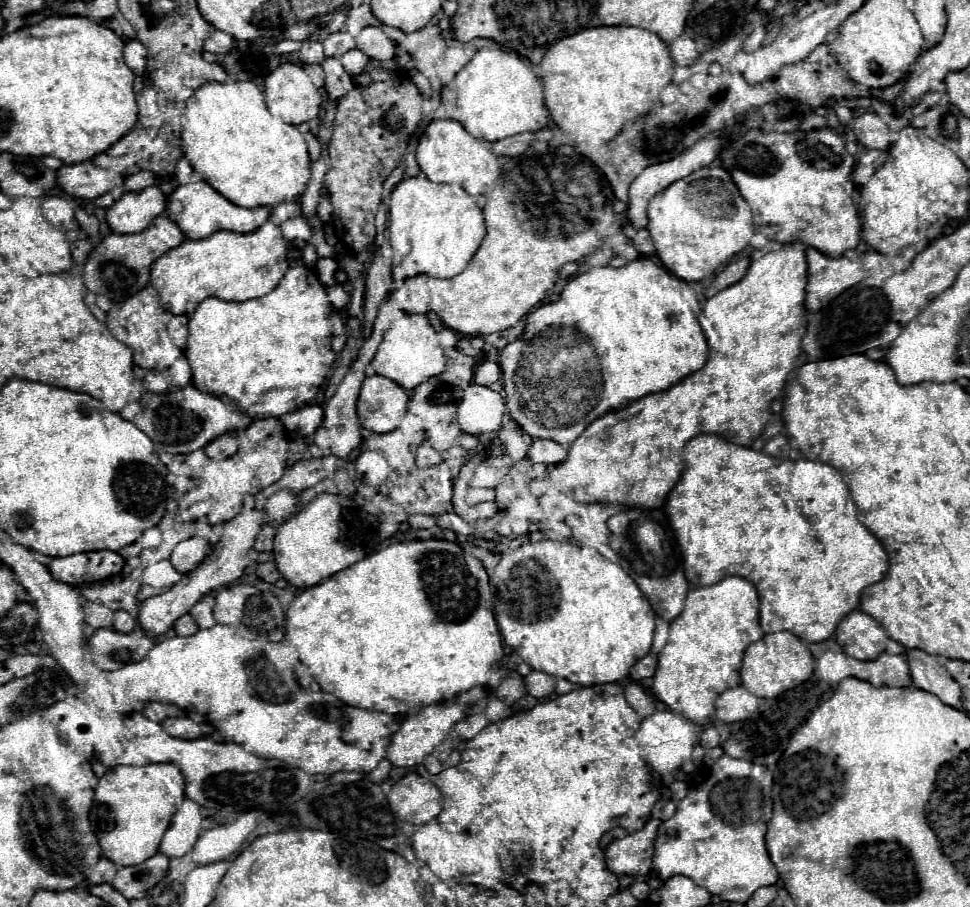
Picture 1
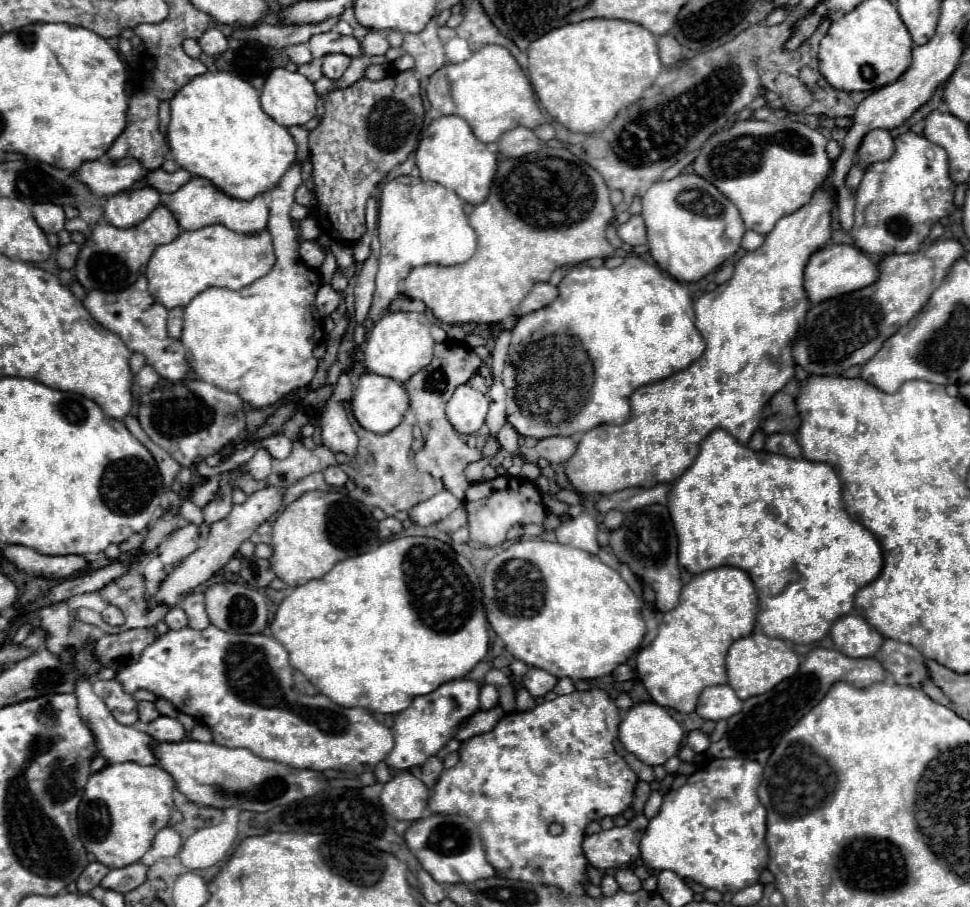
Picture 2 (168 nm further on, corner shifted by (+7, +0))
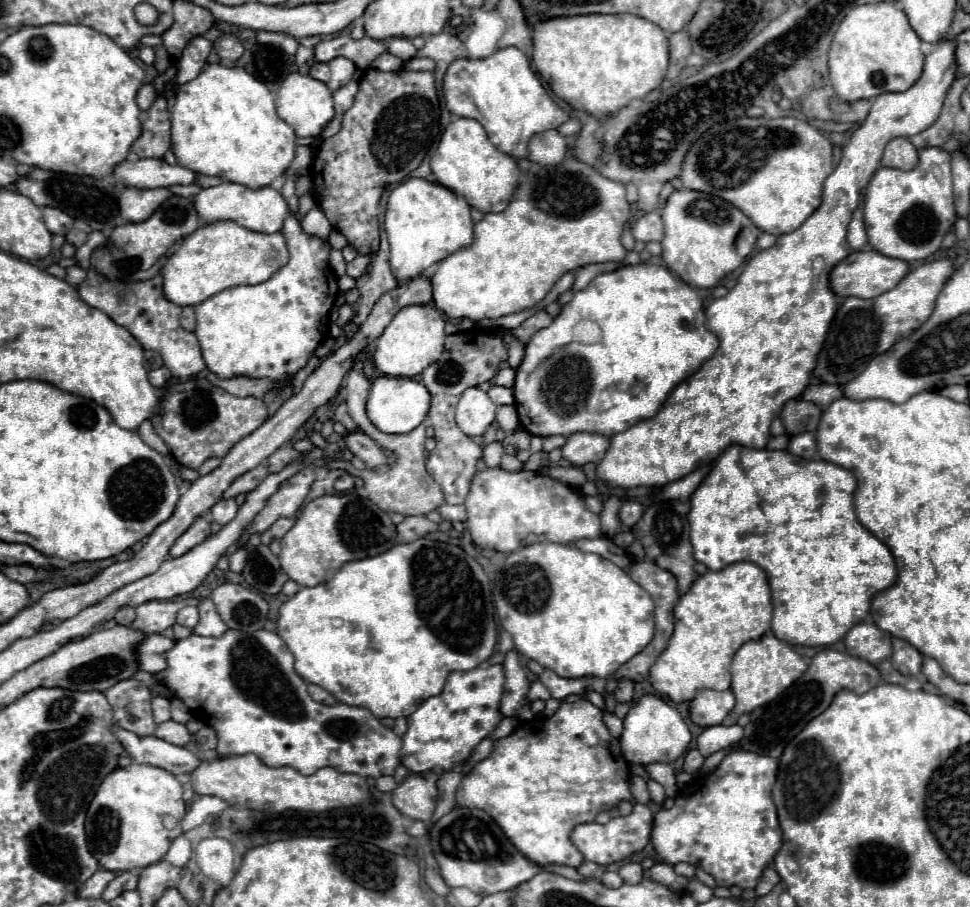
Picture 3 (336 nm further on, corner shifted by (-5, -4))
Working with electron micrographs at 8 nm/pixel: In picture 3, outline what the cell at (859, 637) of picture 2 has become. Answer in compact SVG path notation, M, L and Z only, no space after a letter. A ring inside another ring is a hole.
M872 622L856 624L844 638L848 654L862 658L870 664L878 664L892 656L892 640L890 634L876 628Z

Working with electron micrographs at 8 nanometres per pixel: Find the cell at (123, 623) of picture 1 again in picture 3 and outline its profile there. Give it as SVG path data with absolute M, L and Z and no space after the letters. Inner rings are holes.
M124 606L124 608L120 608L118 612L116 612L116 616L114 616L114 620L118 622L118 624L126 624L126 626L130 626L132 622L134 622L134 608L130 608L130 606Z

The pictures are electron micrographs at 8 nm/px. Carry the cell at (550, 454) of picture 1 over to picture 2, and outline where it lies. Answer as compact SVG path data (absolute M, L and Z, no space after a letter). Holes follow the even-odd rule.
M562 436L542 438L542 440L538 440L536 446L524 448L522 456L524 456L526 462L536 462L538 458L544 458L552 464L562 464L574 454L576 444L578 442L574 438L562 438Z

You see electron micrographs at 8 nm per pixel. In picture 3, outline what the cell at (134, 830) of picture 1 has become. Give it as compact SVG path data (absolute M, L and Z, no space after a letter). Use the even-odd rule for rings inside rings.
M132 762L126 768L116 768L102 780L88 806L88 850L102 868L112 872L146 868L160 862L168 852L172 838L182 834L180 822L184 814L186 804L182 800L182 784L174 774L138 762Z

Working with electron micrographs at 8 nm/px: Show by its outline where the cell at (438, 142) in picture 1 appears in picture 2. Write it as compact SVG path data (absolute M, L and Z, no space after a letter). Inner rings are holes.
M440 116L430 122L416 150L416 166L422 180L438 182L454 190L462 200L480 204L486 200L490 184L496 174L496 152L488 144L482 144L460 116Z

